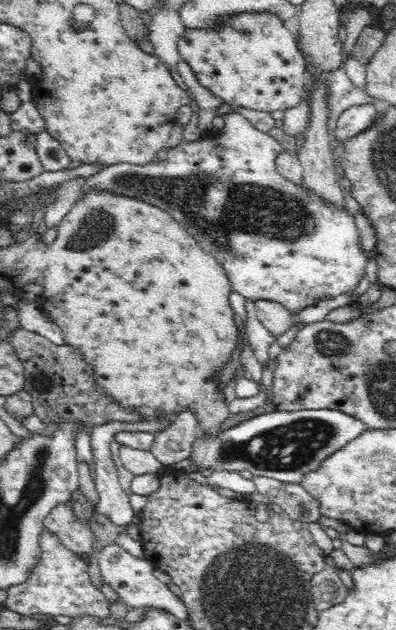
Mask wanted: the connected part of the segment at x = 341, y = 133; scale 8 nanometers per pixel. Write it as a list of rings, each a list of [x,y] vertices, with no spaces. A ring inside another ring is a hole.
[[[361,105],[361,107],[351,107],[345,113],[341,113],[337,121],[337,129],[334,134],[336,139],[347,141],[351,136],[359,135],[373,126],[379,117],[374,105]]]

